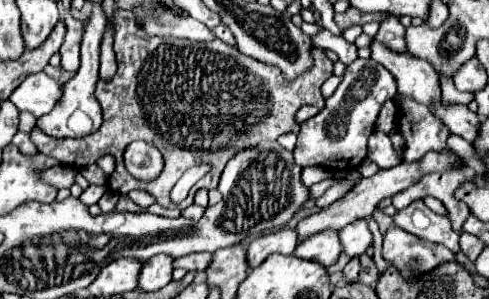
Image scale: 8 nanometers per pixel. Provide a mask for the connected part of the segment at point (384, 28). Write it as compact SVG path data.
M397 17L383 19L375 39L381 41L383 45L391 47L393 51L399 51L399 53L407 51L407 47L405 47L405 27L401 25L401 21Z

